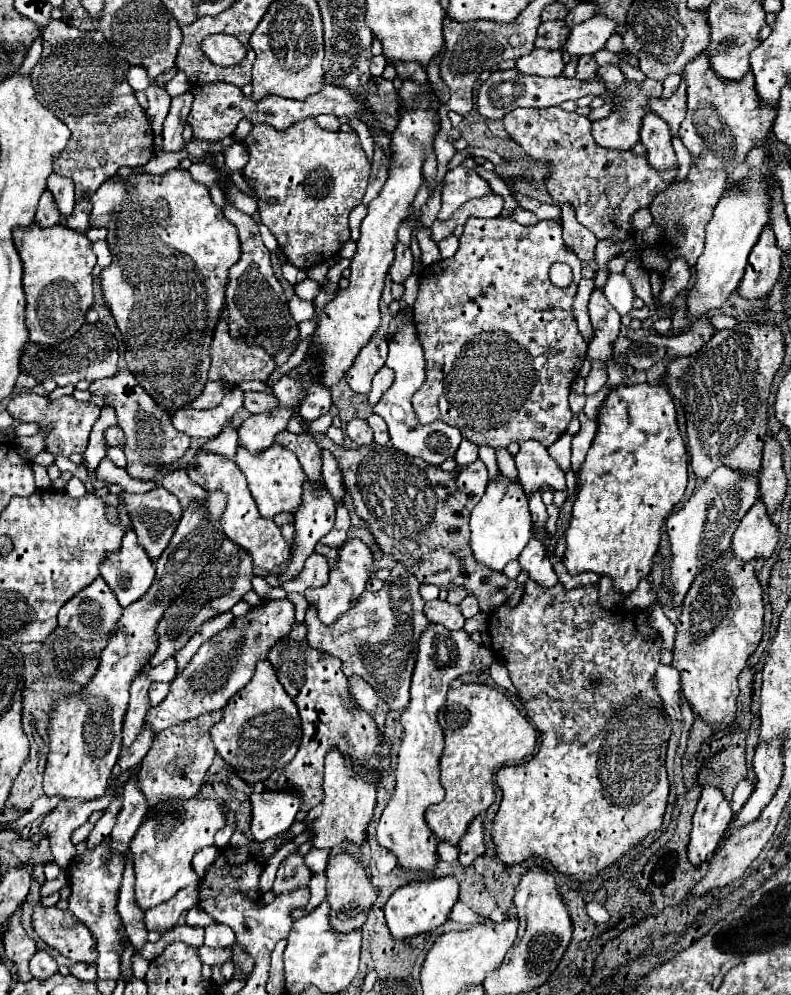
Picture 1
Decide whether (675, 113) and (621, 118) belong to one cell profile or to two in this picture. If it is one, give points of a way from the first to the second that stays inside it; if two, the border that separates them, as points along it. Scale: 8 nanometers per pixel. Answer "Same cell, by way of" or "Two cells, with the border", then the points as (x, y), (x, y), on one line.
Two cells, with the border (650, 111), (650, 106), (648, 105), (649, 100), (654, 97), (661, 97)

